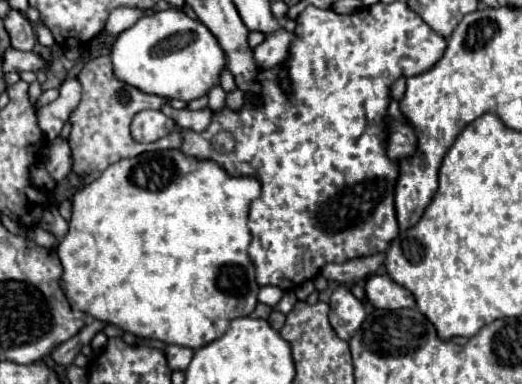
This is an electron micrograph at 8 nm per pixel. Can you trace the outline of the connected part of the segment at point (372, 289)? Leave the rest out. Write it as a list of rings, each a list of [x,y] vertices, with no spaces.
[[[387,273],[383,275],[371,275],[365,285],[367,299],[377,309],[403,309],[403,307],[415,307],[415,297],[395,283]]]

